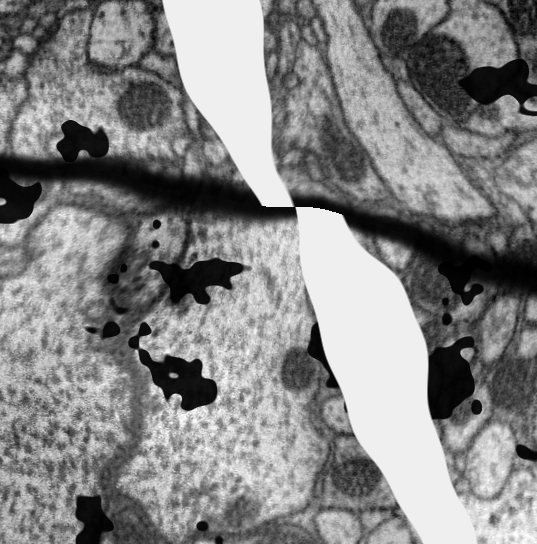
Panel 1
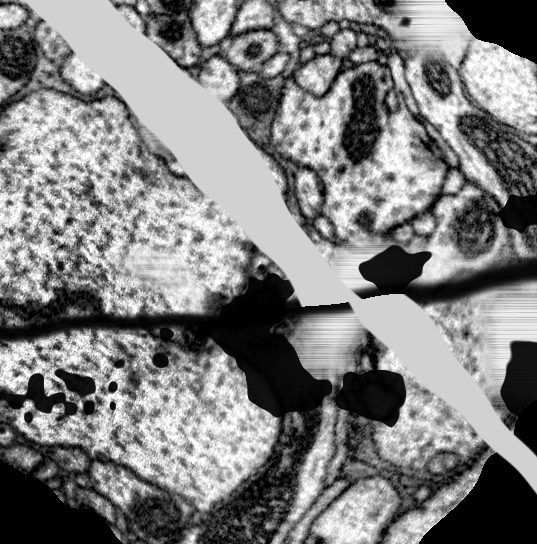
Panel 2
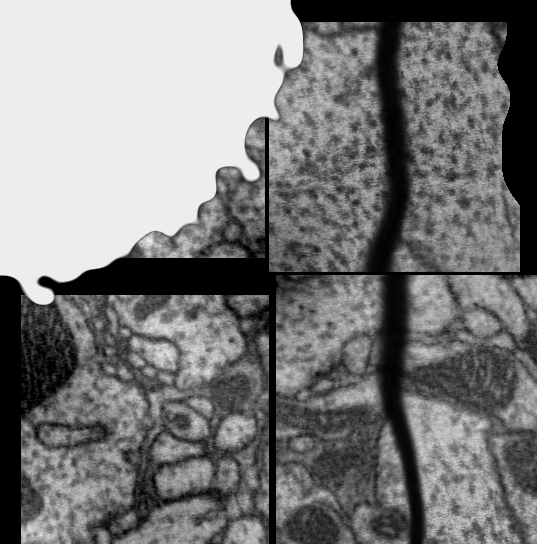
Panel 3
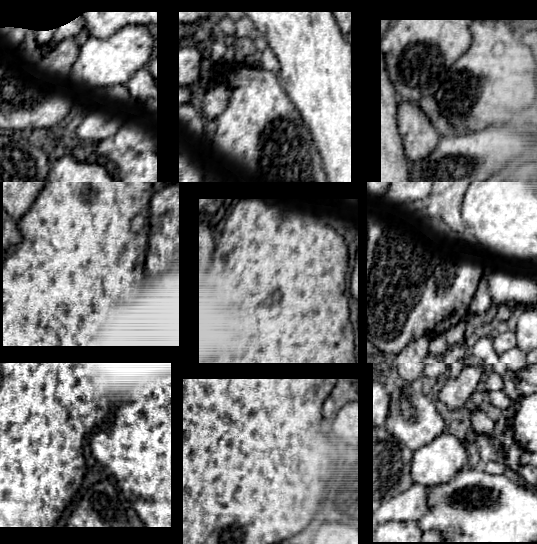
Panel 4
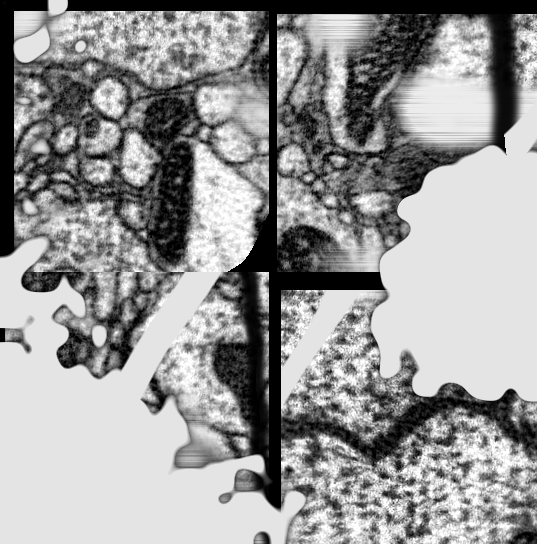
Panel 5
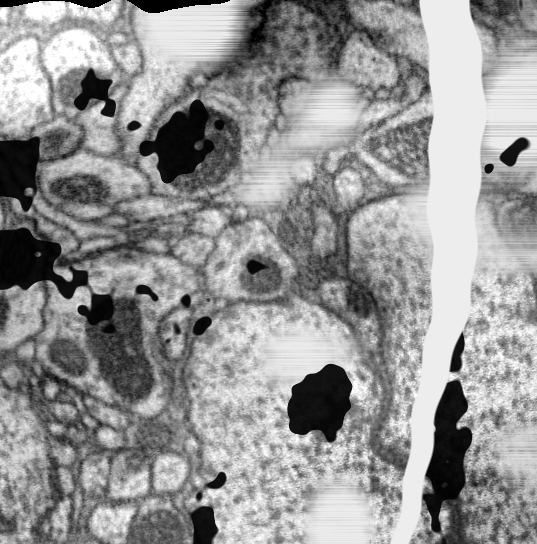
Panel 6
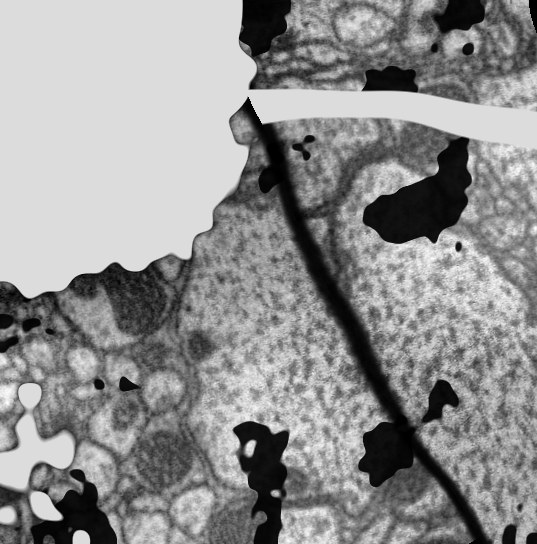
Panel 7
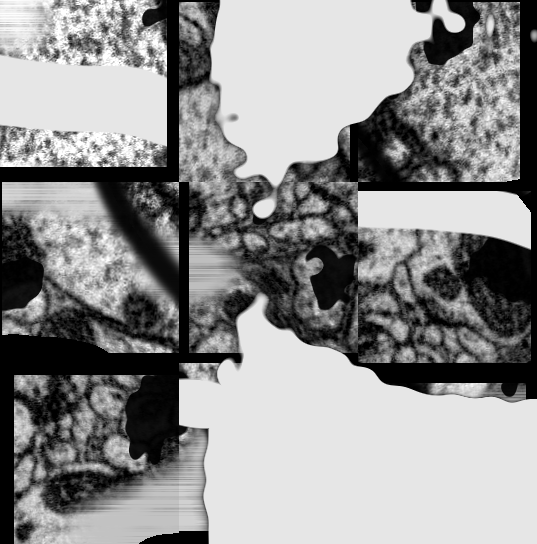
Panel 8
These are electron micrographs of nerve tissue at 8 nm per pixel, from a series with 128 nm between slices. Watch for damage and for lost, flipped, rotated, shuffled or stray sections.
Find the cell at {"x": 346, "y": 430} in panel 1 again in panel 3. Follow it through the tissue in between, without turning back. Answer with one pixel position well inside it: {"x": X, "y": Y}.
{"x": 237, "y": 432}

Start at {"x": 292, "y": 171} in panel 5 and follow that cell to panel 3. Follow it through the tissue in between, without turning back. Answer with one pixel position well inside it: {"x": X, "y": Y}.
{"x": 357, "y": 350}

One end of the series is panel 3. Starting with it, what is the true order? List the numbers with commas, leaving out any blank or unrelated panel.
3, 2, 5, 6, 8, 4, 7, 1

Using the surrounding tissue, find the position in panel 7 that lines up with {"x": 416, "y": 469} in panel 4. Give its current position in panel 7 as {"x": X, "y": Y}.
{"x": 124, "y": 464}

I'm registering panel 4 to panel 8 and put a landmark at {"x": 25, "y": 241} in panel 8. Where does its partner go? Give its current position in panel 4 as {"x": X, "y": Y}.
{"x": 331, "y": 480}

